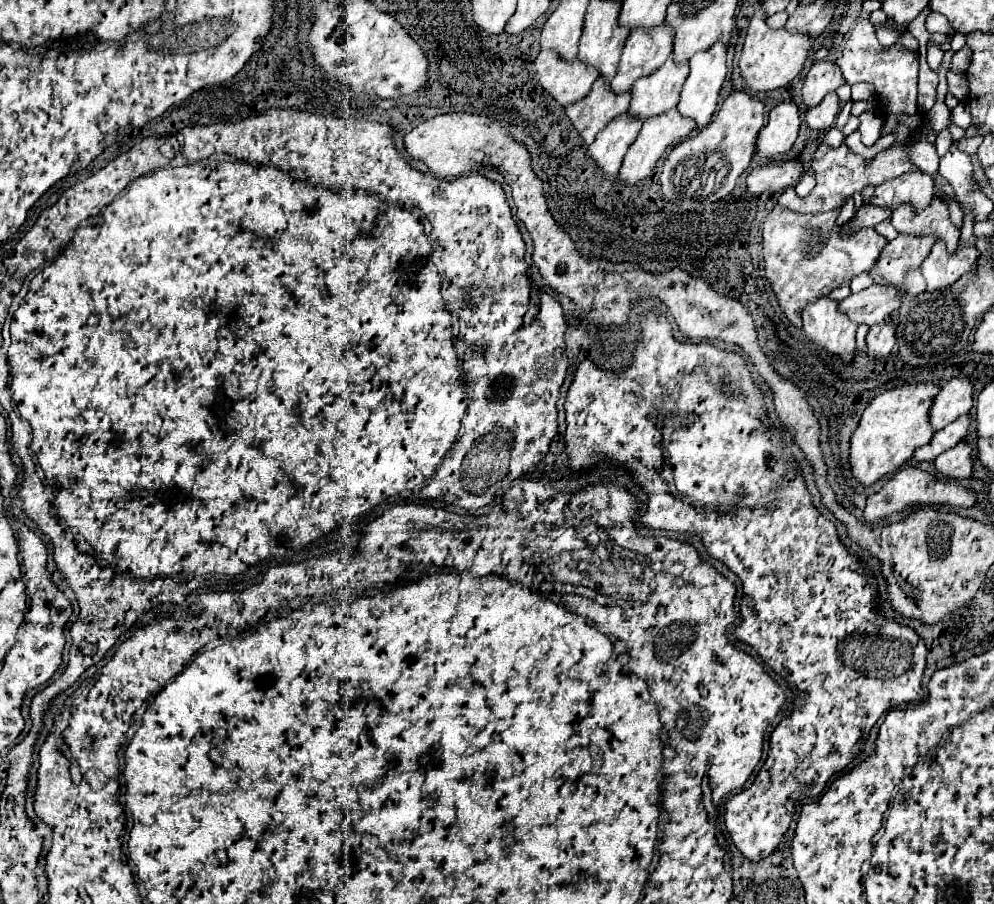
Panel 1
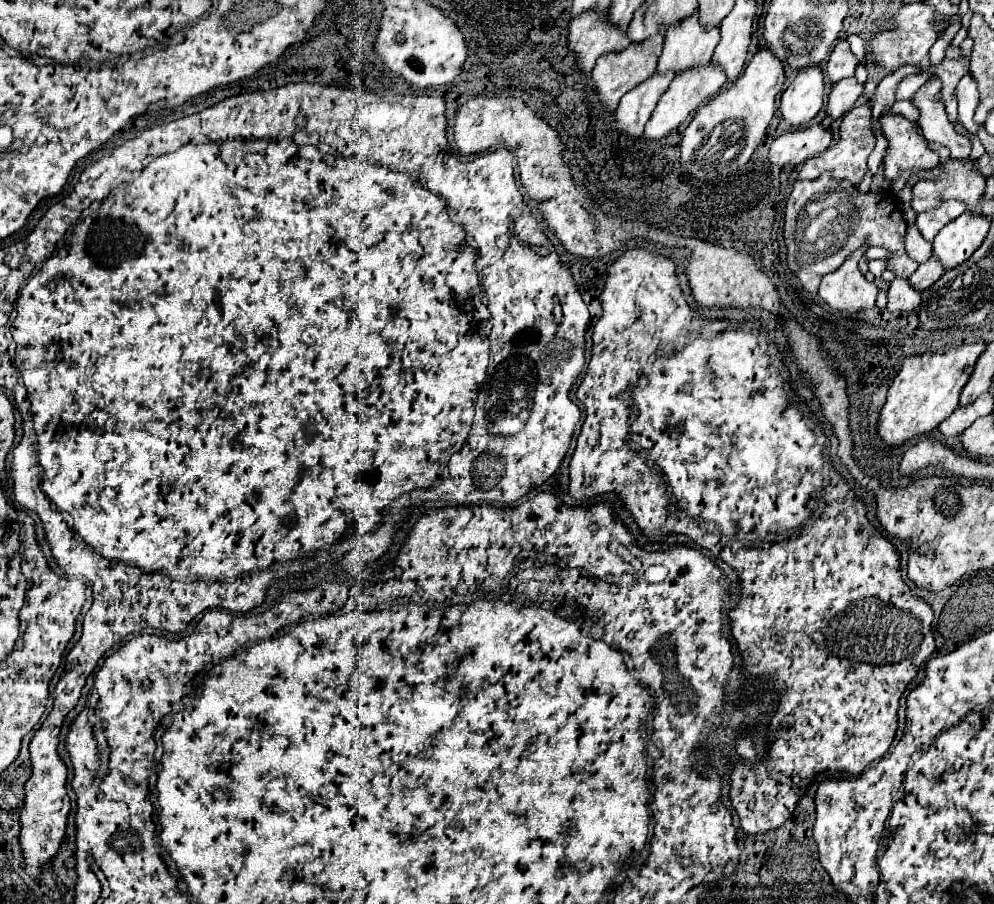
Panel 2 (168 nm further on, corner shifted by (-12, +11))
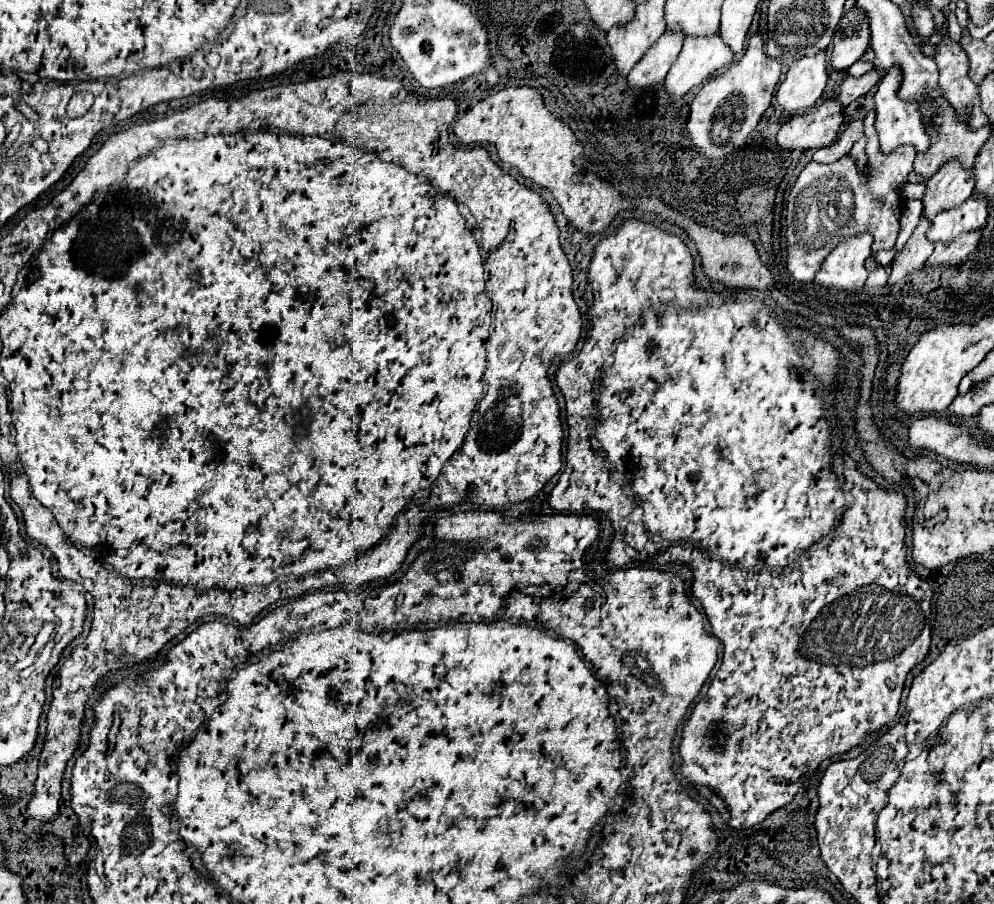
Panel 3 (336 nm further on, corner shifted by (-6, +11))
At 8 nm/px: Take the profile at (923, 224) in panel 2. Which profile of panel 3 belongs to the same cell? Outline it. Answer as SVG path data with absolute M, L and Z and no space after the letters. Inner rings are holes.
M947 161L929 181L927 193L923 197L923 213L931 221L935 213L949 209L953 205L961 205L967 197L973 195L975 175L965 169L959 161Z

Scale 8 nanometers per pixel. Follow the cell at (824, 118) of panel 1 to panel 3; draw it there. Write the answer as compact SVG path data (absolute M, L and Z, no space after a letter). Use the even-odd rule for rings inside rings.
M873 67L873 71L861 75L861 77L847 77L841 85L841 91L837 95L837 99L845 105L849 105L851 101L855 101L857 97L863 97L865 93L869 93L869 89L879 83L879 79L883 77L883 71L879 67Z

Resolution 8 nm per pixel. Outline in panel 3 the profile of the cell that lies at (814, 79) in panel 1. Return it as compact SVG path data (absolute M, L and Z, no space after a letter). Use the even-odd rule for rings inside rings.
M859 5L851 7L839 21L835 37L833 37L833 53L831 65L837 71L851 67L859 57L869 49L871 31L867 11Z

